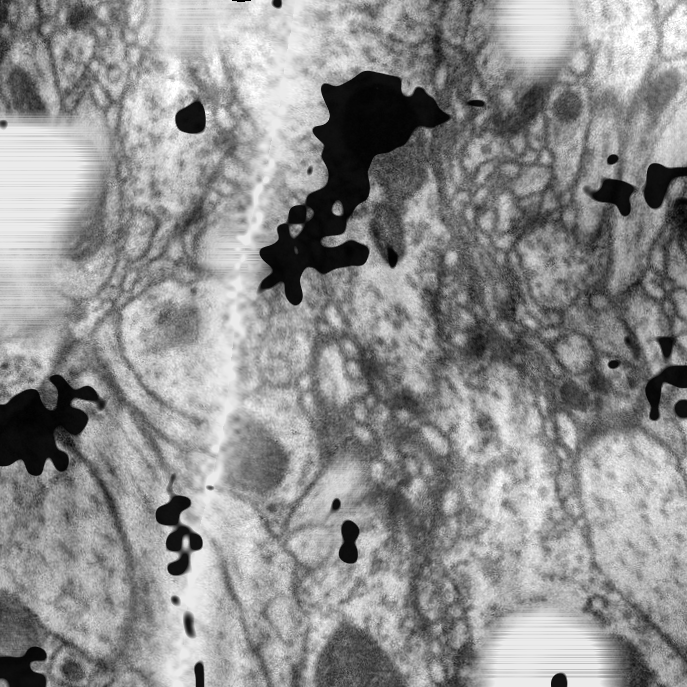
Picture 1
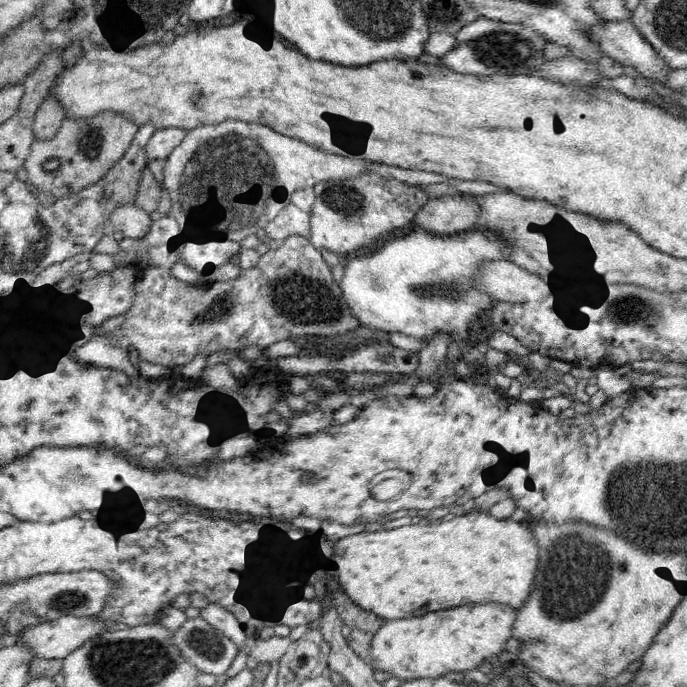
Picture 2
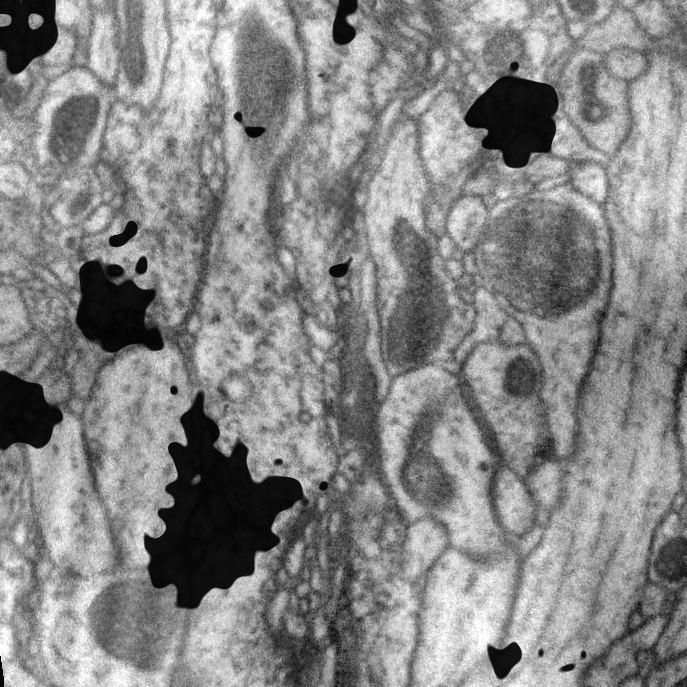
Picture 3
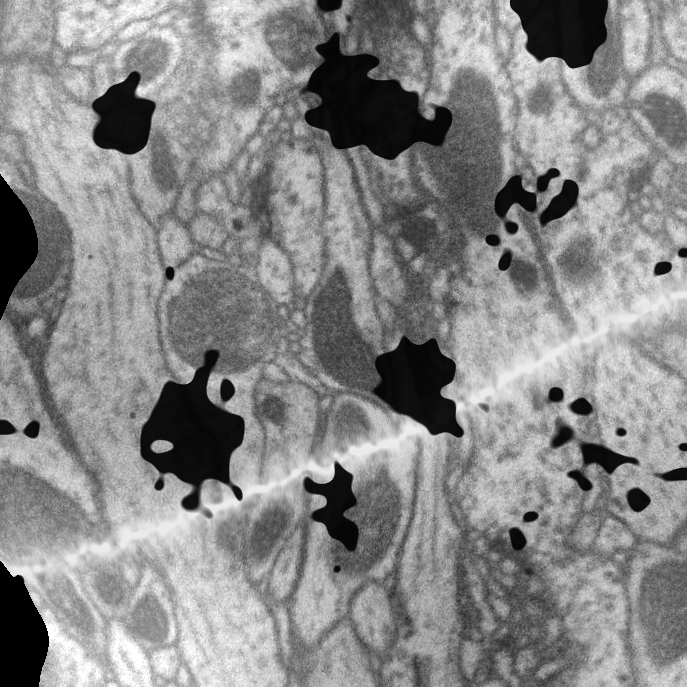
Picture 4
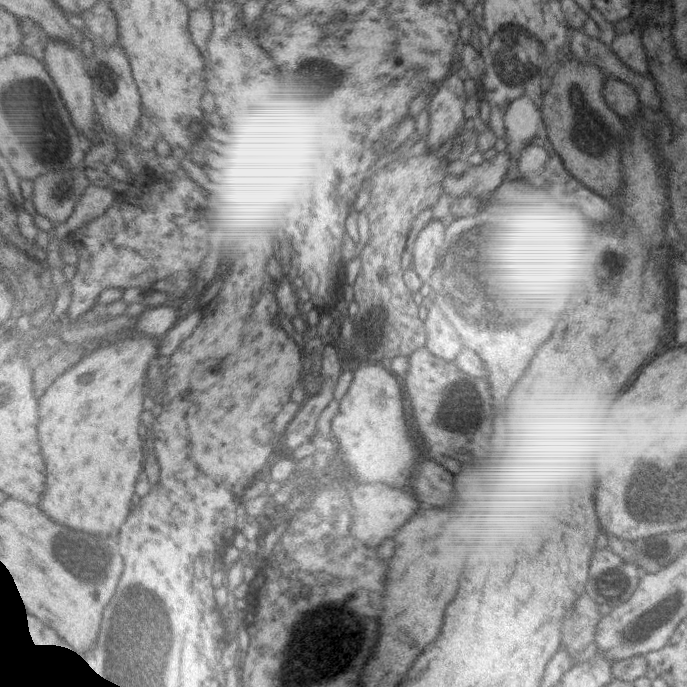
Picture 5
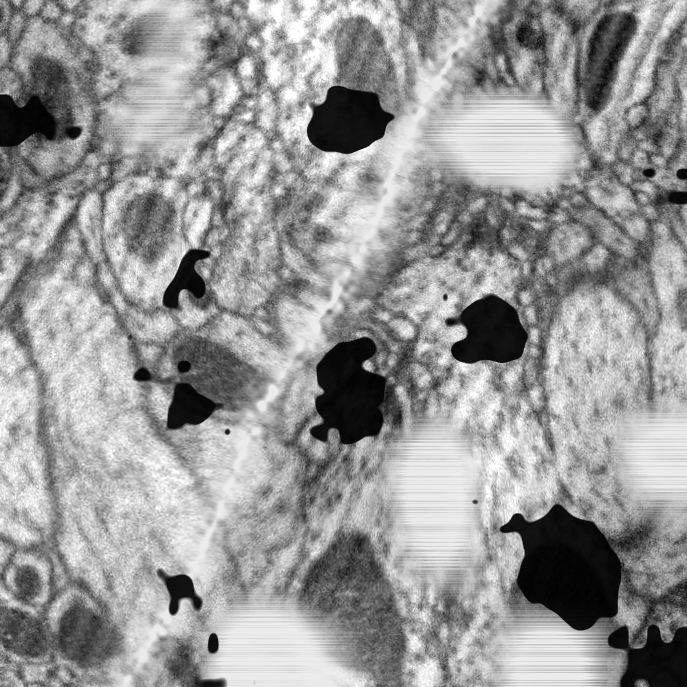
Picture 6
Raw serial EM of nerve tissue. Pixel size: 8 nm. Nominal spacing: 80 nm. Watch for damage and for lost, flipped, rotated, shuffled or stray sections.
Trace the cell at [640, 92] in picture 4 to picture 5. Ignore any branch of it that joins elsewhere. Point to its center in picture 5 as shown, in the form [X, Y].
[17, 101]

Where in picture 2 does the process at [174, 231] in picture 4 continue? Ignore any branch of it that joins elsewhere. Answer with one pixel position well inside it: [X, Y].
[159, 146]

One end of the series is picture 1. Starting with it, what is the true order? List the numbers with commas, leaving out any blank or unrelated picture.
1, 6, 5, 2, 3, 4

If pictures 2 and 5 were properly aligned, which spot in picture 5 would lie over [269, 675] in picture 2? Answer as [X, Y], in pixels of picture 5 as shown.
[29, 250]

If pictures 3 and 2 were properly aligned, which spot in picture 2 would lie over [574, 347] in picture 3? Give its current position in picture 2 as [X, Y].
[305, 154]

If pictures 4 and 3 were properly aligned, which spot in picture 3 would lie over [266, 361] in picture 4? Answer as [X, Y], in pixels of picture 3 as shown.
[508, 315]

